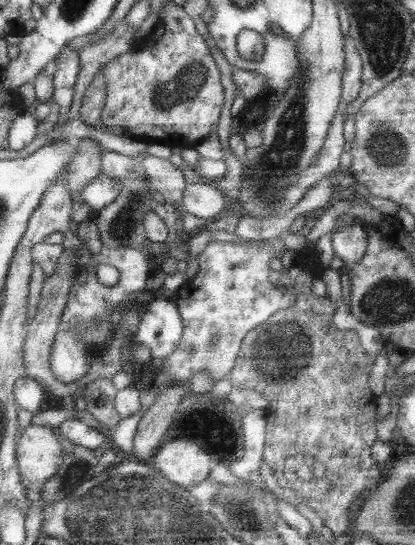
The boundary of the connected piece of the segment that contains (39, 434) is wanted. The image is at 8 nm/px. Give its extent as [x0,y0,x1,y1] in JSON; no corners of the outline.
[18,425,64,487]

